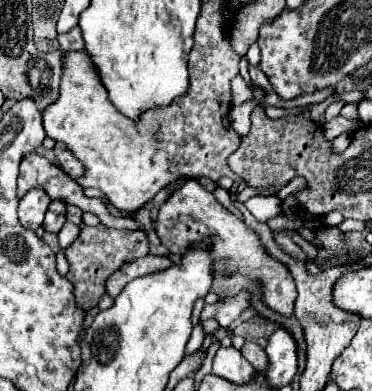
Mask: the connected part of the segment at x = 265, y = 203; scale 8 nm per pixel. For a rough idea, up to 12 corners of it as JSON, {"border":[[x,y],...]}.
{"border":[[255,195],[245,207],[261,223],[281,213],[275,195]]}

